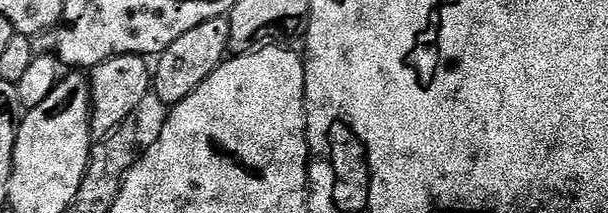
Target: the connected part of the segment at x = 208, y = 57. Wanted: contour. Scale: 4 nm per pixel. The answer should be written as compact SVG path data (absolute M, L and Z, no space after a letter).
M221 16L201 22L201 26L193 26L193 30L181 34L181 38L177 38L169 50L159 55L154 65L154 99L159 99L166 106L174 106L189 98L189 94L193 94L193 90L197 90L197 86L201 86L201 82L205 82L205 78L209 78L209 74L216 72L228 59L230 46L231 22Z

